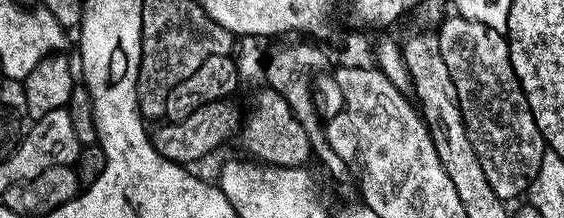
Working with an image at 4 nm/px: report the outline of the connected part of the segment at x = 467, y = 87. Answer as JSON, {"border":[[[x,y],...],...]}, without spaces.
{"border":[[[448,16],[441,21],[442,29],[437,29],[436,35],[444,66],[448,66],[452,86],[456,86],[466,133],[478,155],[488,186],[492,186],[502,201],[511,202],[529,189],[540,170],[544,151],[542,135],[512,70],[505,35],[463,16]]]}

